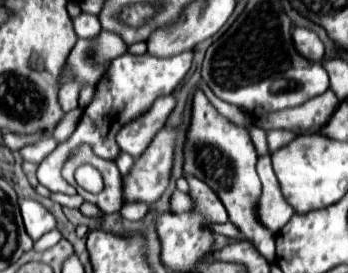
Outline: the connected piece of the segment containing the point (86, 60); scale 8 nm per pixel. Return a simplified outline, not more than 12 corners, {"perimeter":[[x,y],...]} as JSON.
{"perimeter":[[109,30],[79,38],[67,64],[71,78],[59,102],[71,110],[85,84],[97,84],[105,64],[125,52]]}

